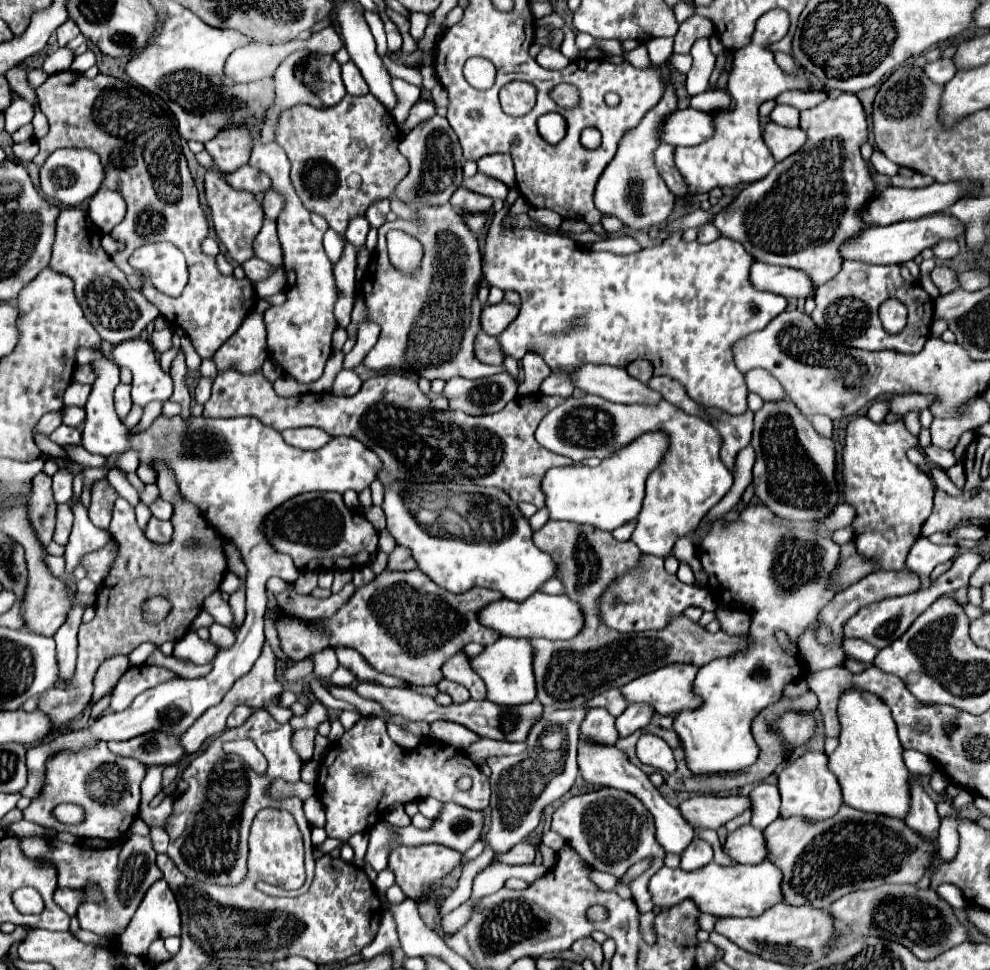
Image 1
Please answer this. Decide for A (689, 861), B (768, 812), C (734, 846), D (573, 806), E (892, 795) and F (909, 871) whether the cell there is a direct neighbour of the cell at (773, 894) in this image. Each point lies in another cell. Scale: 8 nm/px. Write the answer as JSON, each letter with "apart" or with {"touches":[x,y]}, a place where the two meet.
{"A":{"touches":[696,868]},"B":"apart","C":{"touches":[749,863]},"D":{"touches":[647,887]},"E":"apart","F":{"touches":[780,877]}}

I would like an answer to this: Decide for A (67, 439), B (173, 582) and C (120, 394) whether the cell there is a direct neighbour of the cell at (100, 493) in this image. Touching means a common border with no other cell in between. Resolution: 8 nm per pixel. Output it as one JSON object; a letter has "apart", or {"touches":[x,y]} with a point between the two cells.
{"A":"apart","B":{"touches":[111,513]},"C":"apart"}

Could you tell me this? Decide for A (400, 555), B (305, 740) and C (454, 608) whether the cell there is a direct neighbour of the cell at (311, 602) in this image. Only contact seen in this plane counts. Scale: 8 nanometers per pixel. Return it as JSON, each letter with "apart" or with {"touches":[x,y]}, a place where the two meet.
{"A":"apart","B":"apart","C":{"touches":[317,617]}}

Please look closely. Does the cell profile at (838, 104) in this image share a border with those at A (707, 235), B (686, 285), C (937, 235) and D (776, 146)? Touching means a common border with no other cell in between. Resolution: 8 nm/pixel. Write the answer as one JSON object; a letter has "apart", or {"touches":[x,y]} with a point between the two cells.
{"A":{"touches":[716,229]},"B":{"touches":[740,243]},"C":{"touches":[844,240]},"D":{"touches":[801,147]}}

